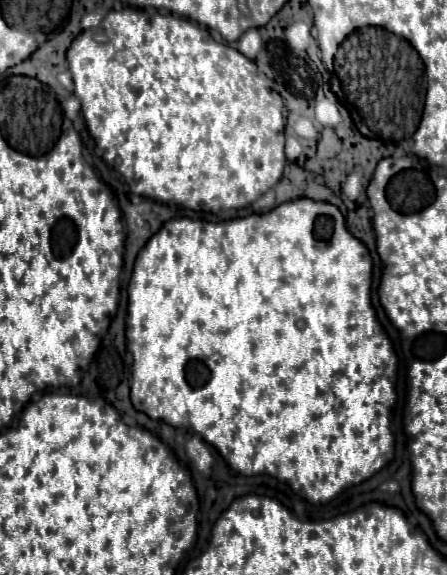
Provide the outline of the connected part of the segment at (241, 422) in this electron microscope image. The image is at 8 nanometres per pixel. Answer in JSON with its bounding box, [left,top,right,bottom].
[125,199,397,503]

